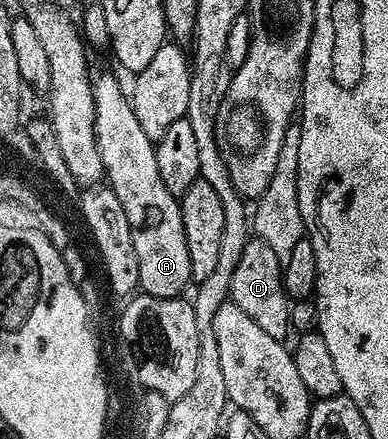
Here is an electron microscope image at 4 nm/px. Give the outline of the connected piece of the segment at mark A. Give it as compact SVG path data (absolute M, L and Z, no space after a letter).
M103 74L94 79L95 88L95 135L101 152L101 160L109 188L121 200L125 208L125 220L129 220L129 232L133 236L133 252L137 252L137 272L139 273L139 290L145 294L162 298L177 298L184 293L186 286L192 285L189 268L189 247L185 244L185 224L181 224L179 198L165 188L161 172L157 172L155 143L145 136L137 116L133 116L130 97L119 87L119 82L111 74Z

